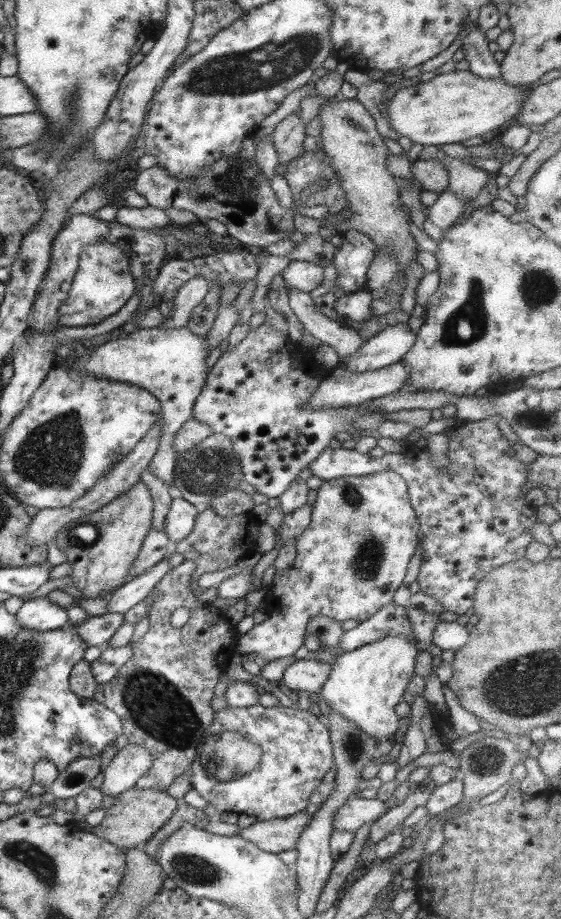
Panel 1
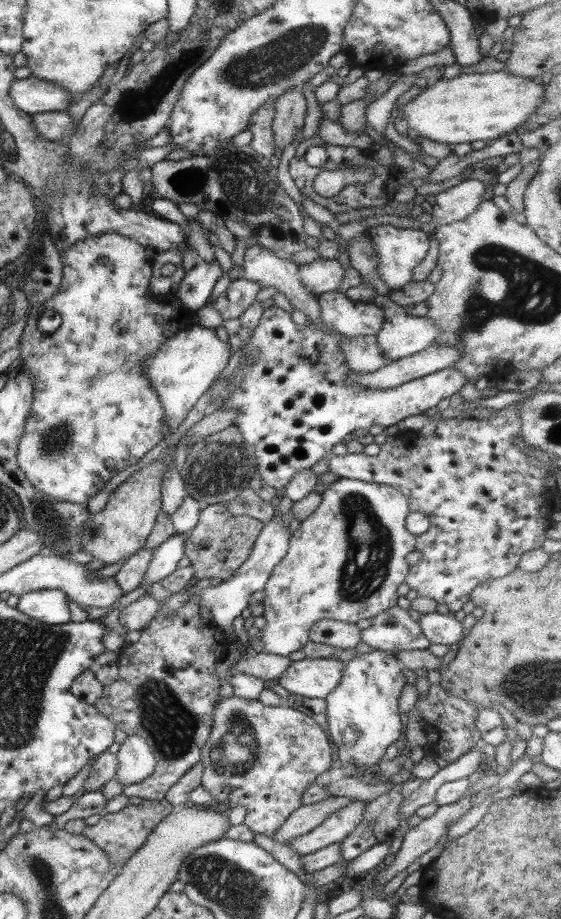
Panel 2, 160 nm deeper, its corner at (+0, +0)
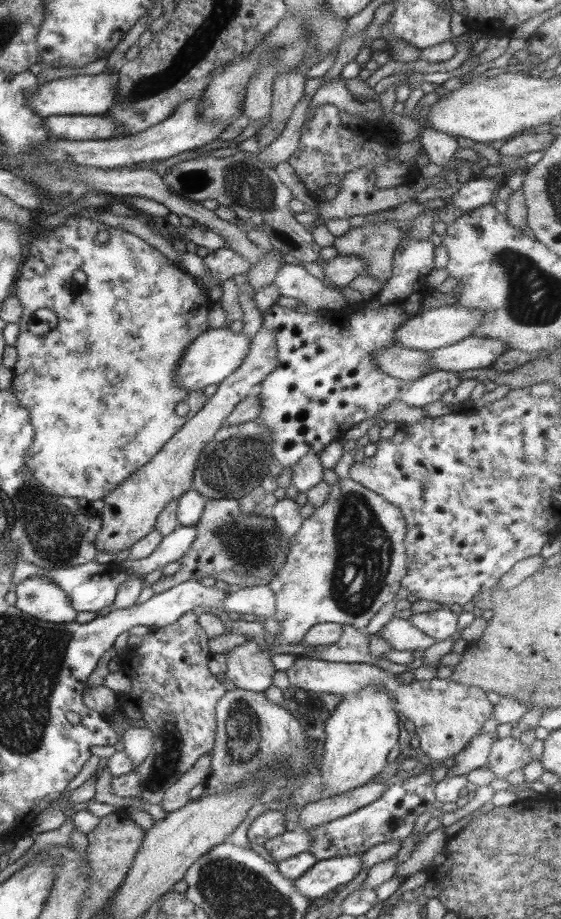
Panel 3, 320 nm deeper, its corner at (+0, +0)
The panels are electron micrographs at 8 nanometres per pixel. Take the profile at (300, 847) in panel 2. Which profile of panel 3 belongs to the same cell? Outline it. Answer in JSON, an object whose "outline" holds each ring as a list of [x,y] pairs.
{"outline":[[[303,830],[285,831],[263,844],[265,852],[274,862],[285,861],[287,858],[307,852],[311,848],[311,837]]]}

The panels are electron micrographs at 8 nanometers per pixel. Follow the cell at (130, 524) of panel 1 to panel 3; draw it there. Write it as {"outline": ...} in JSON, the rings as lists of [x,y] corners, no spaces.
{"outline":[[[260,328],[254,338],[250,339],[249,351],[243,363],[231,375],[223,378],[223,381],[217,385],[215,394],[204,402],[201,410],[171,435],[170,440],[151,458],[150,462],[129,474],[123,482],[102,498],[104,505],[99,513],[101,528],[95,539],[98,551],[116,553],[127,550],[134,542],[154,529],[157,516],[167,504],[178,499],[191,488],[195,461],[201,449],[212,440],[235,405],[240,400],[250,397],[261,381],[275,369],[277,363],[275,355],[277,355],[275,338],[269,330]]]}

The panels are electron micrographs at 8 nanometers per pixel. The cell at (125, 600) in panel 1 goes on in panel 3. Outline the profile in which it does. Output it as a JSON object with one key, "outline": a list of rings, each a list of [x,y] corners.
{"outline":[[[179,526],[173,532],[161,539],[155,550],[139,560],[125,559],[116,564],[119,570],[125,571],[128,575],[134,574],[142,578],[156,568],[161,568],[168,562],[177,561],[187,552],[191,543],[196,537],[196,526]]]}

